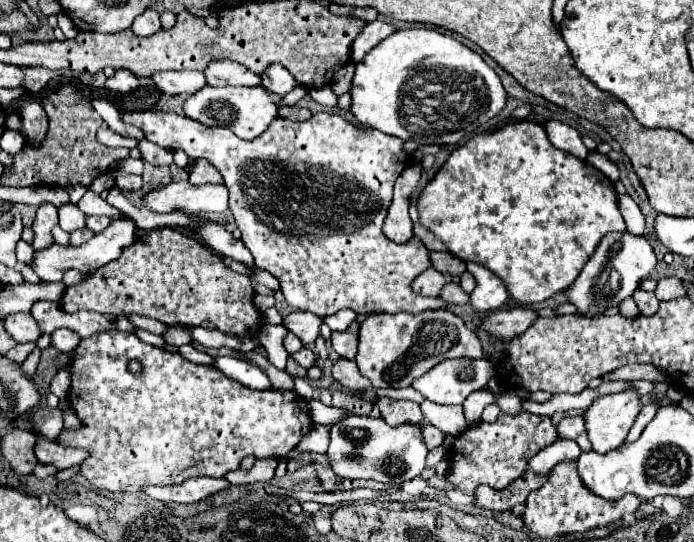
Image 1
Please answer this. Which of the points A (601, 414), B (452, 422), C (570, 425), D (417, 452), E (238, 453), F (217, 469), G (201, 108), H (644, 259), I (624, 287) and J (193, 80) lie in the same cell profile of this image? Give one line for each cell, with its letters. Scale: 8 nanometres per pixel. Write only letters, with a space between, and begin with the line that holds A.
A
B
C
D
E F
G
H I
J

